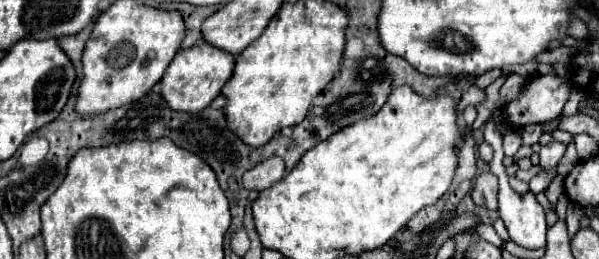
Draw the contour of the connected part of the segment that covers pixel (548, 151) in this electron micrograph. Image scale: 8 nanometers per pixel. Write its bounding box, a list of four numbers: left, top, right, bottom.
[540,140,566,170]

